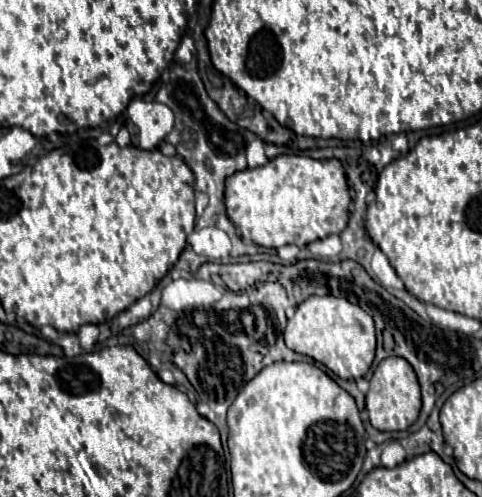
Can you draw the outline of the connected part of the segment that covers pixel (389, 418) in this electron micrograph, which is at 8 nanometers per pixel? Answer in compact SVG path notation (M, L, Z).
M401 357L383 359L375 369L371 377L371 387L367 391L367 413L371 425L379 431L407 431L417 421L419 409L421 391L413 367Z

